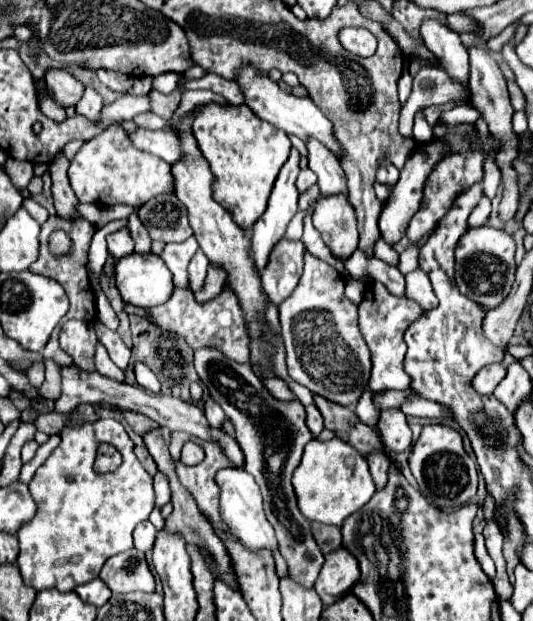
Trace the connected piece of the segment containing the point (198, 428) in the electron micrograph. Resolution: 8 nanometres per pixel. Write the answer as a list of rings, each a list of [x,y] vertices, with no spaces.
[[[73,365],[63,367],[61,375],[63,375],[63,391],[61,391],[61,397],[55,401],[55,411],[57,413],[69,413],[73,407],[77,407],[81,403],[91,403],[91,405],[107,403],[107,405],[113,405],[113,407],[119,407],[119,409],[143,413],[145,417],[151,417],[155,423],[159,423],[161,427],[169,427],[171,431],[173,429],[185,431],[185,433],[191,433],[191,435],[195,435],[195,437],[199,437],[203,441],[219,439],[223,443],[223,447],[225,447],[227,457],[231,457],[237,467],[243,467],[243,451],[239,449],[237,441],[231,439],[229,435],[225,435],[221,429],[211,427],[207,423],[205,415],[203,415],[201,405],[195,405],[195,403],[189,403],[189,401],[183,401],[183,399],[177,399],[177,397],[171,397],[171,395],[153,395],[153,393],[147,393],[141,387],[133,387],[133,385],[127,385],[127,383],[121,383],[121,381],[115,381],[115,379],[103,377],[99,373],[79,371]]]

